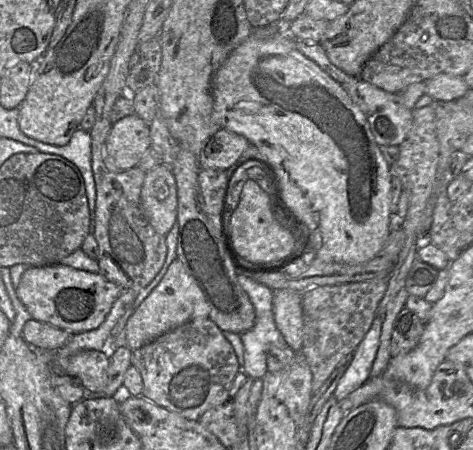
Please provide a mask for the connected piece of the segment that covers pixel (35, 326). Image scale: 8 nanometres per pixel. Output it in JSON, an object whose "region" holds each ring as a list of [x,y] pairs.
{"region":[[[29,319],[23,326],[22,337],[34,349],[56,350],[63,347],[74,333],[48,323]]]}

